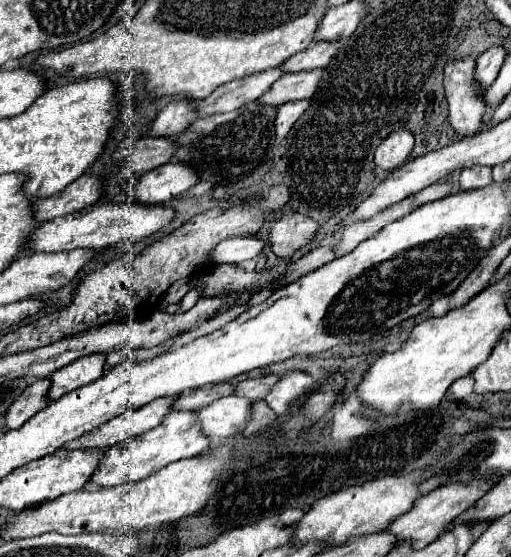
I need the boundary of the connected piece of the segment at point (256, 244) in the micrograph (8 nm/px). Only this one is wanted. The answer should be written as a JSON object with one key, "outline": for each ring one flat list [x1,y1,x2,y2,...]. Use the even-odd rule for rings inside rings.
{"outline":[[236,236,220,242,212,252,214,264,240,264,244,260,260,256,266,242,256,236]]}

